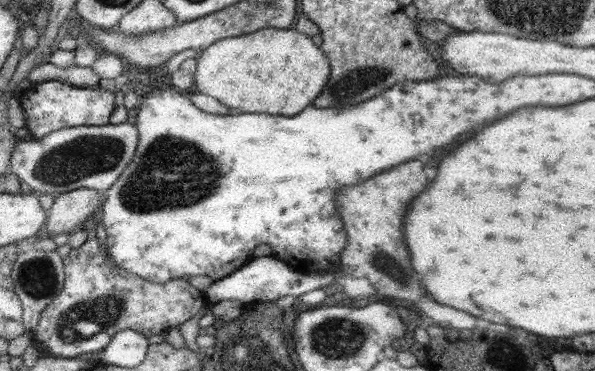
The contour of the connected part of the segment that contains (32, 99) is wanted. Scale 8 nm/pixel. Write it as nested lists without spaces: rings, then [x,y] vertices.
[[[53,79],[33,83],[30,91],[19,95],[21,107],[25,111],[25,127],[35,139],[45,138],[47,134],[65,127],[109,124],[120,97],[117,92],[101,89],[99,86],[77,88],[75,85]]]

